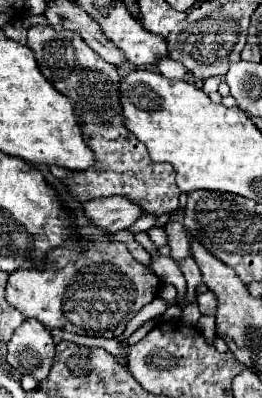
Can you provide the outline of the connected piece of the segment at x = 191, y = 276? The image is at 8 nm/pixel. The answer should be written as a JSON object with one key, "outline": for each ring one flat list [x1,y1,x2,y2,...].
{"outline":[[186,257,186,259,178,261,178,267,180,267,182,275,184,275,186,281,188,281,188,289,186,289,186,299,184,299,184,303,192,303,194,297,196,297,196,285,202,283,202,273,200,273,200,269,198,269,198,265,194,263,192,257]]}

